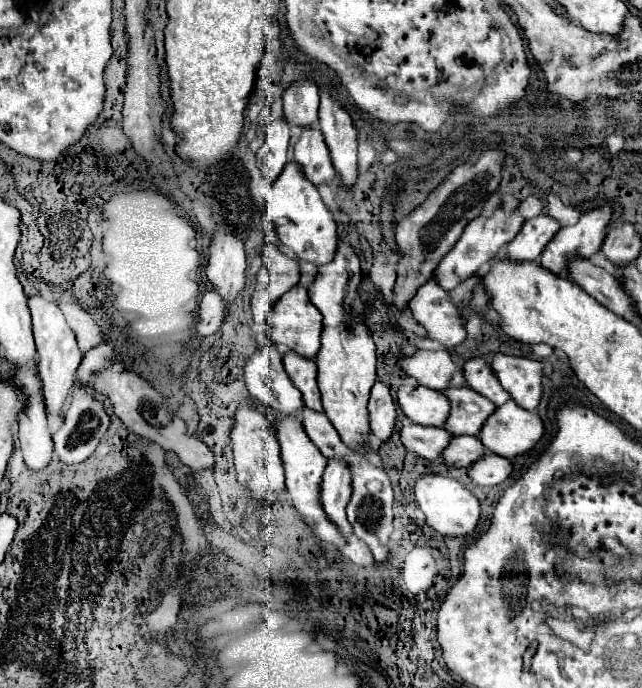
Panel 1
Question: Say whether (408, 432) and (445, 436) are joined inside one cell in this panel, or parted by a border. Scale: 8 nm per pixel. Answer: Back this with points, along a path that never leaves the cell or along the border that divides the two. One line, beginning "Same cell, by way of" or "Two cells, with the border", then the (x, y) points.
Same cell, by way of (427, 434)

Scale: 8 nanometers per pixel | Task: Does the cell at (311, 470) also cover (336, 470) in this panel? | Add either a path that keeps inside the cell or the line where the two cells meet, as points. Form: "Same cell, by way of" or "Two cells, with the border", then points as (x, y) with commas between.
Two cells, with the border (328, 460), (321, 483), (323, 509), (327, 512), (327, 517), (339, 526), (339, 529), (346, 538)

